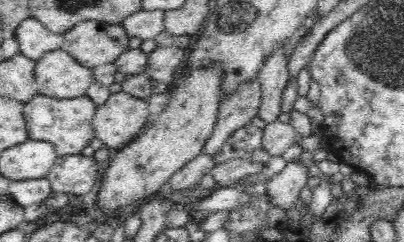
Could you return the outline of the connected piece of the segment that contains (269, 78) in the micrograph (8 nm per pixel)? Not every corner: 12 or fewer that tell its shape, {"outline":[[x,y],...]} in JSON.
{"outline":[[283,46],[259,73],[261,104],[267,124],[282,113],[282,94],[290,80]]}

